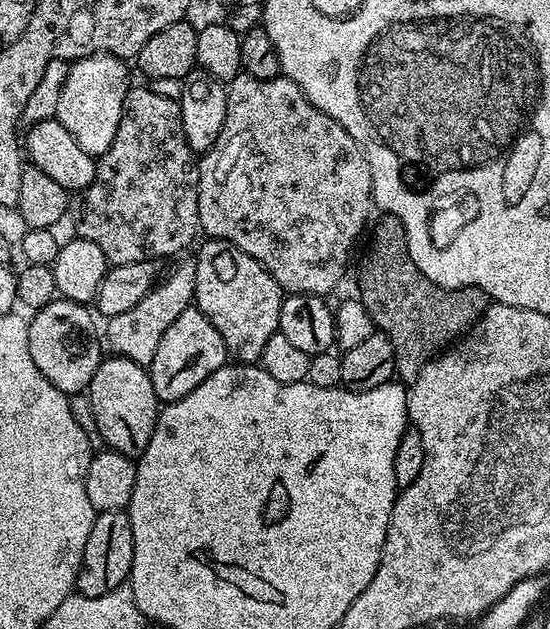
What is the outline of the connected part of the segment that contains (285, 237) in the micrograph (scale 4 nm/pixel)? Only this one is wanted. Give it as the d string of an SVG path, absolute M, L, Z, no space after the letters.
M240 72L237 78L227 85L227 119L223 119L223 131L219 139L203 154L199 161L197 175L197 224L206 238L231 243L239 251L251 255L275 279L275 283L286 294L312 293L329 295L329 292L341 281L345 273L345 264L349 261L349 252L369 217L369 209L374 208L371 167L366 150L335 119L319 111L305 98L303 91L294 81L284 75L267 79L252 77L250 73Z

